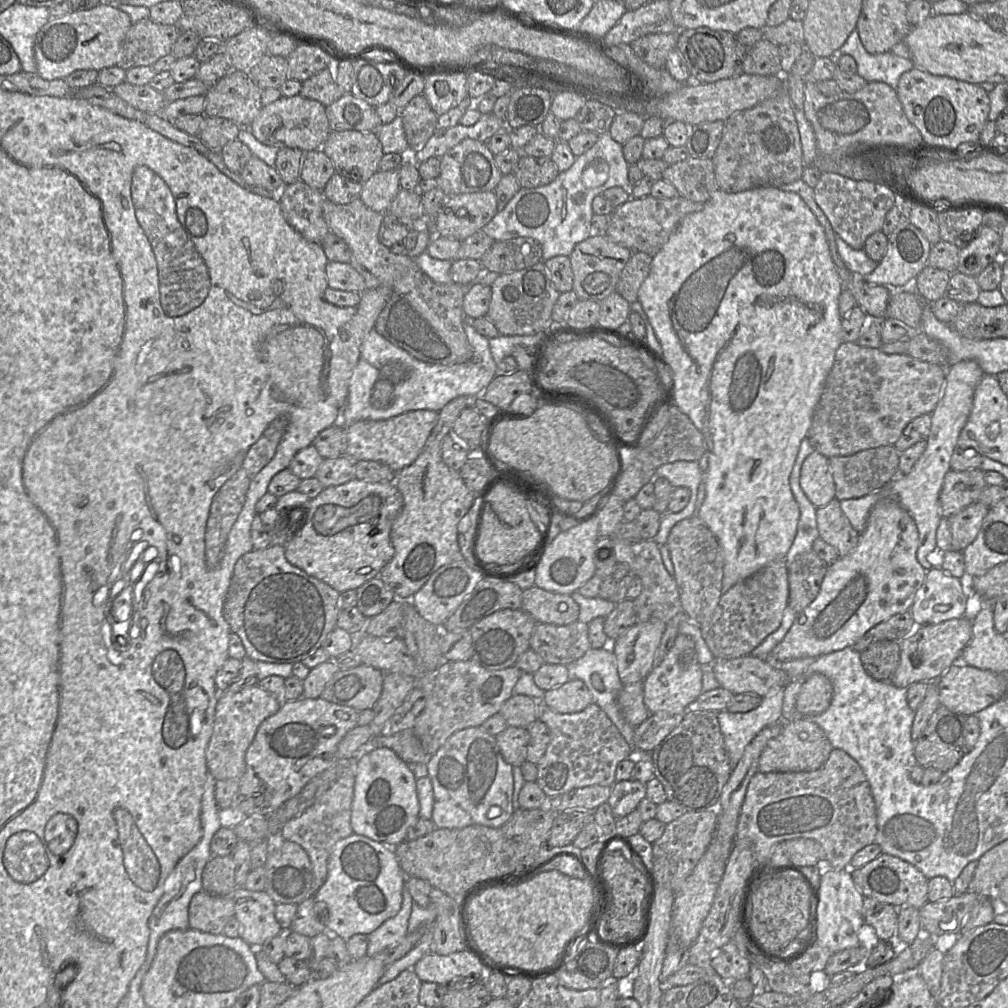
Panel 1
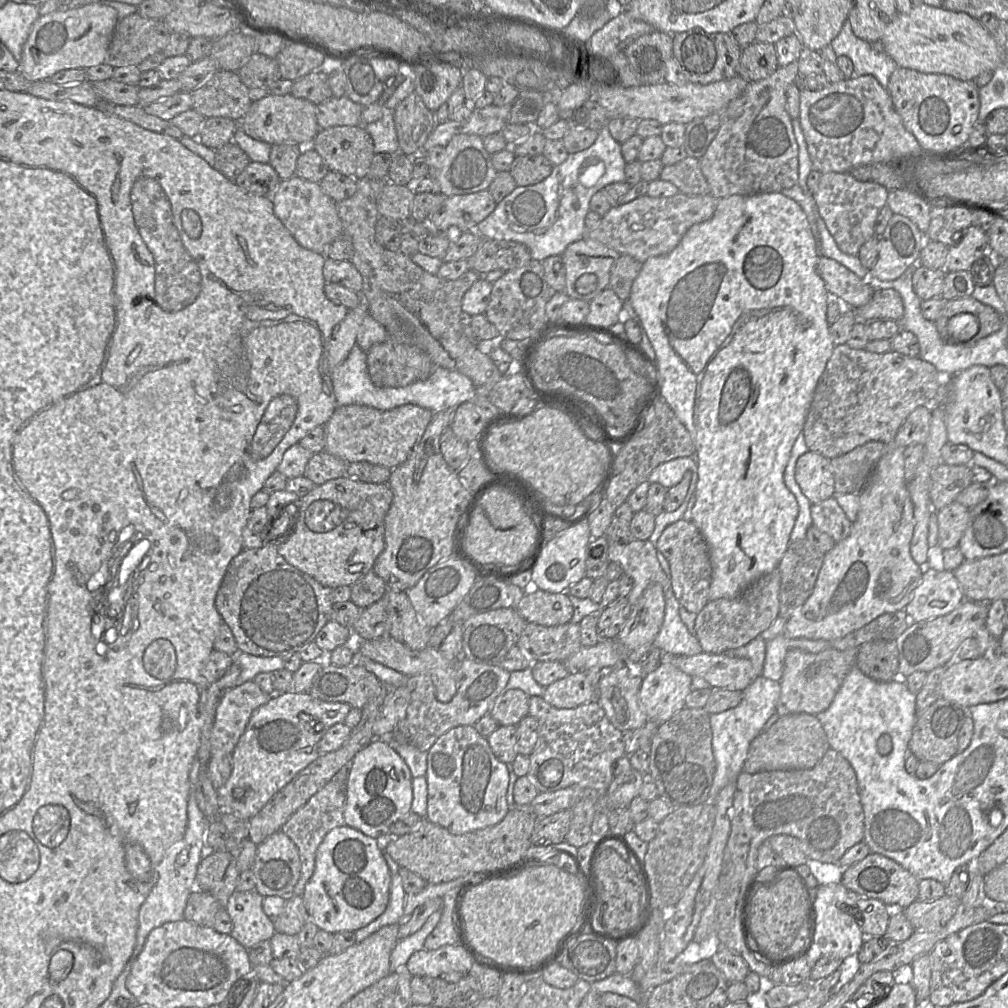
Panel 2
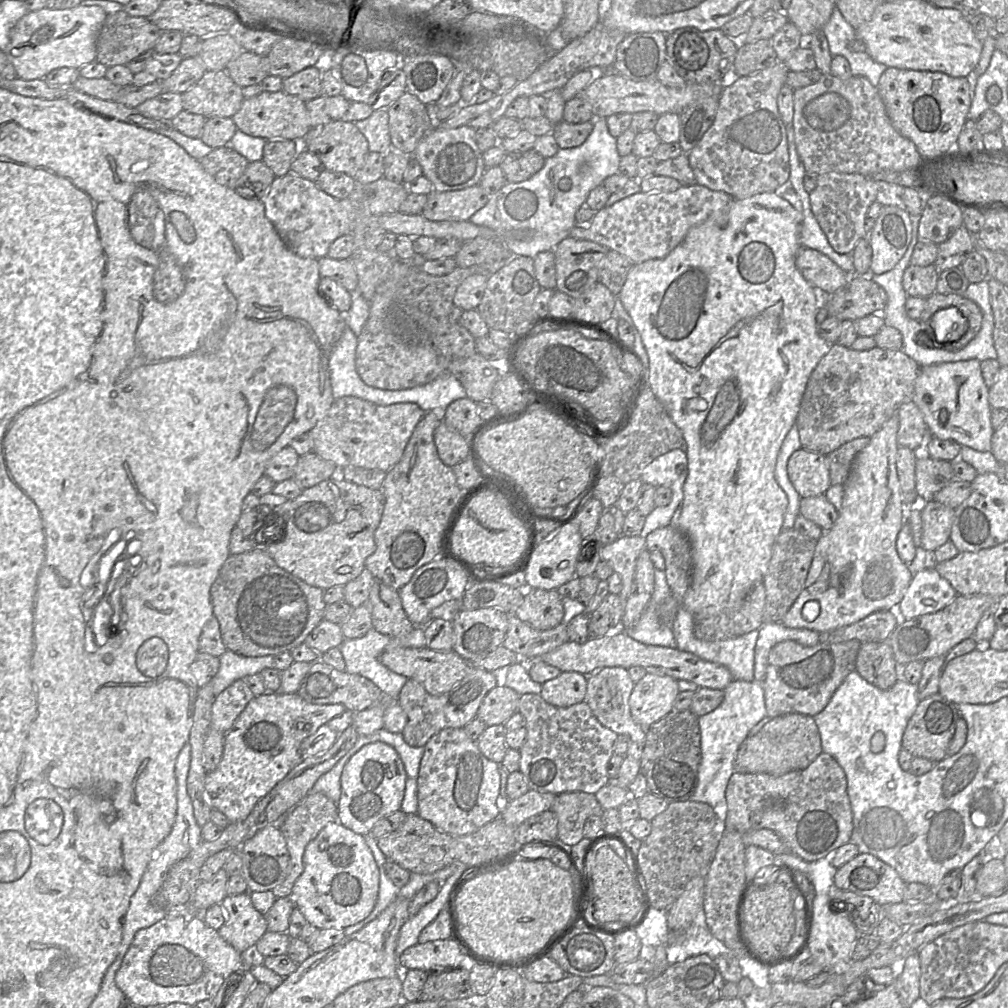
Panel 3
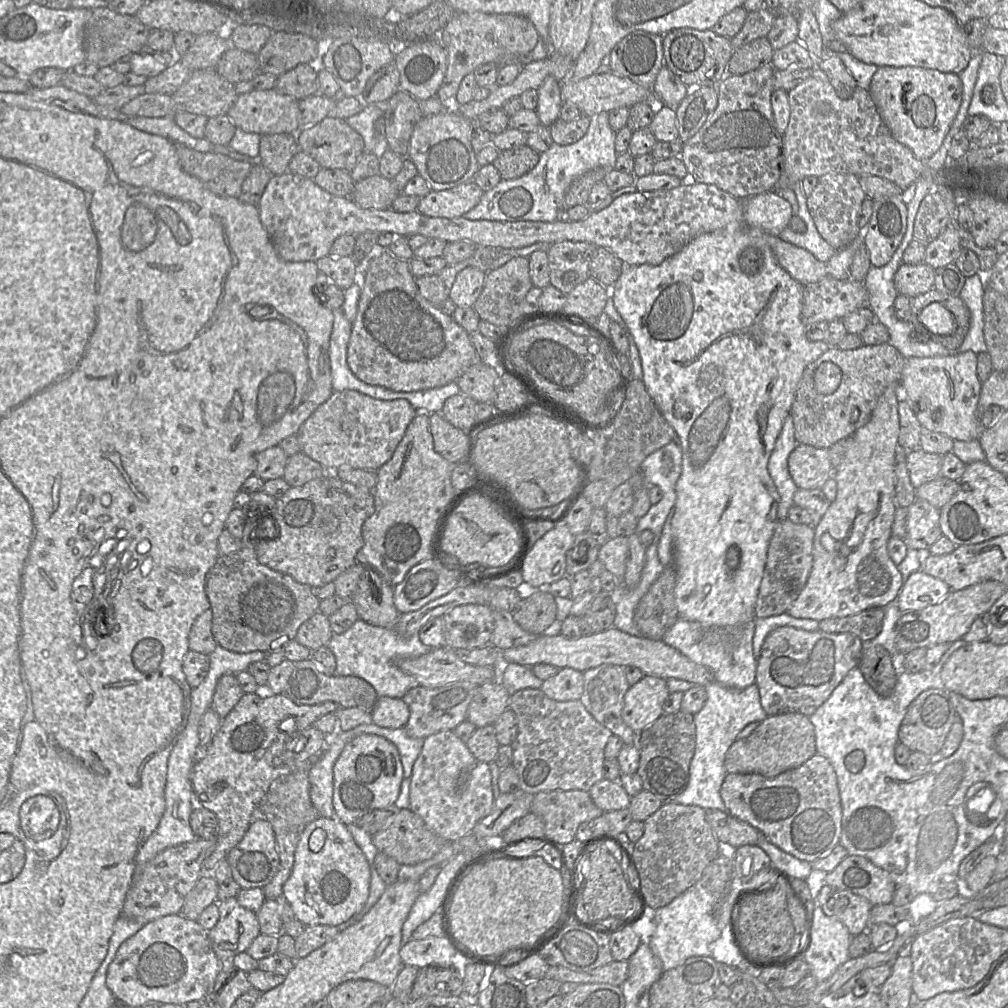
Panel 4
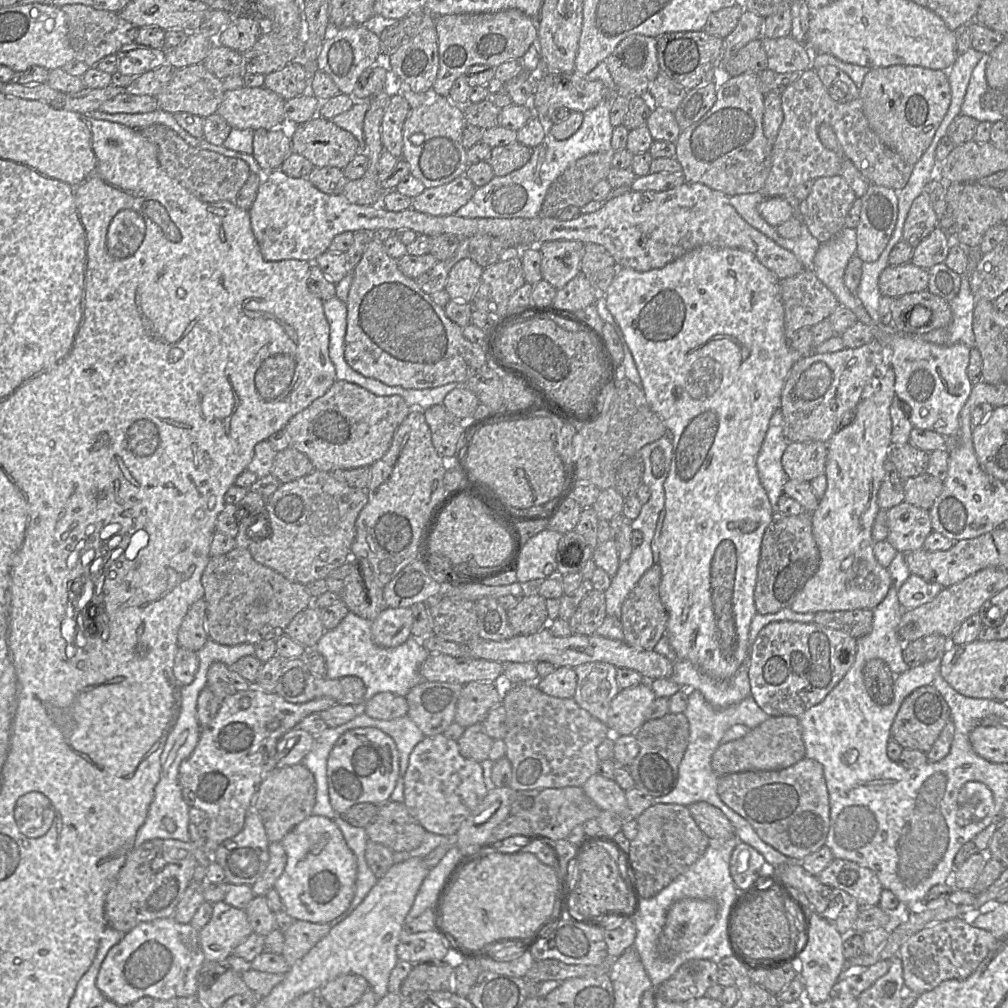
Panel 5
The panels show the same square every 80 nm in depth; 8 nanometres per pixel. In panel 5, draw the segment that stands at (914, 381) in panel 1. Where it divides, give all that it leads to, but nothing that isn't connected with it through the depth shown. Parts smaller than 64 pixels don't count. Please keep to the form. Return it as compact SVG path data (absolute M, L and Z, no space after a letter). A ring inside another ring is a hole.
M875 339L858 348L844 348L830 353L809 353L803 356L792 366L781 393L780 410L784 417L783 433L788 442L820 441L826 443L841 427L853 420L854 410L876 371L885 372L890 366L890 351Z

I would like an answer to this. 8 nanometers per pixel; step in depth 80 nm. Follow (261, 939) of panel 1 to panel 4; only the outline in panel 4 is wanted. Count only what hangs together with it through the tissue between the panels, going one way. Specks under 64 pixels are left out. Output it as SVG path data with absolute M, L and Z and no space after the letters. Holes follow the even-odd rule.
M235 897L217 900L215 903L219 910L219 919L215 926L208 930L208 937L219 960L233 960L235 954L246 951L260 934L258 919L254 912L242 907Z

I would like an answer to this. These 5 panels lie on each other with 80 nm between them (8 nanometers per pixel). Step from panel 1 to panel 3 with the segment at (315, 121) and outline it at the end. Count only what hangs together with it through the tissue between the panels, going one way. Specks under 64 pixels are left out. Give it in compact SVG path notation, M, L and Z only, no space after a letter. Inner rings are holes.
M282 90L263 91L254 97L245 98L238 112L231 118L241 132L265 140L282 138L300 142L311 129L306 102Z

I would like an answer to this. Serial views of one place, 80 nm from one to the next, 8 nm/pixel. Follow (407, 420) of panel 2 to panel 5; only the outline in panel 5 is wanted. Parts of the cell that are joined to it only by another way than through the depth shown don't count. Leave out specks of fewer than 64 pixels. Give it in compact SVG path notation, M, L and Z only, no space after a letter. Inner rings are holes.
M336 380L324 395L293 416L283 430L289 439L289 447L305 454L317 471L370 466L387 452L395 430L411 409L401 396L376 396L356 384Z

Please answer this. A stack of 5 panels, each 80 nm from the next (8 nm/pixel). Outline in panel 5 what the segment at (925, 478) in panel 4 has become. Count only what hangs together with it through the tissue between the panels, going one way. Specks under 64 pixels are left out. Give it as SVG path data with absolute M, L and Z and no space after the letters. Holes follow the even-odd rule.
M910 443L893 444L888 460L892 461L902 479L926 474L929 453L924 452Z

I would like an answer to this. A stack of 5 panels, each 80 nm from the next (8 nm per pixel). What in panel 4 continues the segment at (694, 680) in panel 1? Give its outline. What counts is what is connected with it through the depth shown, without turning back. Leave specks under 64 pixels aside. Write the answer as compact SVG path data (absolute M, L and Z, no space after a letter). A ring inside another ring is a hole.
M645 675L624 696L623 721L641 732L663 715L663 704L670 694L666 680Z

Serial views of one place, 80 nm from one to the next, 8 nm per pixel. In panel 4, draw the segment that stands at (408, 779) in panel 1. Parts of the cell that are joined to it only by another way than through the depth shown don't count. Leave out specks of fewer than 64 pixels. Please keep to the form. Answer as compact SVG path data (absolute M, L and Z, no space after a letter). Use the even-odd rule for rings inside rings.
M362 734L348 742L333 767L333 807L336 817L343 824L356 824L366 813L394 805L400 793L403 767L396 746L375 734Z

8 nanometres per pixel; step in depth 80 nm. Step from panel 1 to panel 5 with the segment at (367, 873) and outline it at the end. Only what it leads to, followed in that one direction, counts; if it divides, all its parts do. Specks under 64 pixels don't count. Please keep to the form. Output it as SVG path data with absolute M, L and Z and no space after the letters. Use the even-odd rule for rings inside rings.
M311 814L280 843L287 862L273 888L280 896L283 910L294 919L314 923L328 923L342 914L354 897L357 861L334 821Z

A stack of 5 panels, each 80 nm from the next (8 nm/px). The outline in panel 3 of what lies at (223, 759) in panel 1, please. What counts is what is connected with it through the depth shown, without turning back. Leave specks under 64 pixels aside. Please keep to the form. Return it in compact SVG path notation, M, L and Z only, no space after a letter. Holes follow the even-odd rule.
M236 680L216 696L211 710L211 727L227 733L255 695L245 681Z

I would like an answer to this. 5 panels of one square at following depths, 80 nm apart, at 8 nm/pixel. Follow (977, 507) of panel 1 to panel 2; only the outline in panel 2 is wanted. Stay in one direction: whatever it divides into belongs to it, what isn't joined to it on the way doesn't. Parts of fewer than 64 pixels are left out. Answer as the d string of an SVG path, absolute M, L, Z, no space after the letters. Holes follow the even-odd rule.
M953 502L936 512L938 521L938 546L945 550L958 547L970 521L970 509Z

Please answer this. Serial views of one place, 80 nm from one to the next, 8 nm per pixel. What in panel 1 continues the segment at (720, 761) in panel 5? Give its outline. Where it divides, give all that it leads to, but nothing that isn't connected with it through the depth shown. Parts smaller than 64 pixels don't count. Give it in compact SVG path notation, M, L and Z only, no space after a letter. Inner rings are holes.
M805 717L797 718L786 722L780 734L768 741L760 755L758 770L759 772L812 771L823 765L833 748L825 732L816 723Z

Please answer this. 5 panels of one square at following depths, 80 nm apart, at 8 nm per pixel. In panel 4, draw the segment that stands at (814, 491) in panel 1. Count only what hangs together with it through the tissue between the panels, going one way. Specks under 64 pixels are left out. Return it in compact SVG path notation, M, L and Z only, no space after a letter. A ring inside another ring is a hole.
M799 444L789 454L789 474L799 489L821 489L832 477L827 449Z

